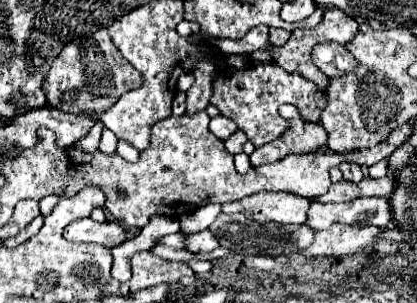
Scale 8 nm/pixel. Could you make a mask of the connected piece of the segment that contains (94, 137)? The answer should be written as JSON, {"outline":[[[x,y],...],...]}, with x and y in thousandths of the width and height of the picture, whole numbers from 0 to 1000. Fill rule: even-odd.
{"outline":[[[237,399],[199,459],[185,465],[185,479],[194,485],[199,505],[223,505],[237,492],[237,452],[242,452],[242,432],[247,432],[247,406]]]}

